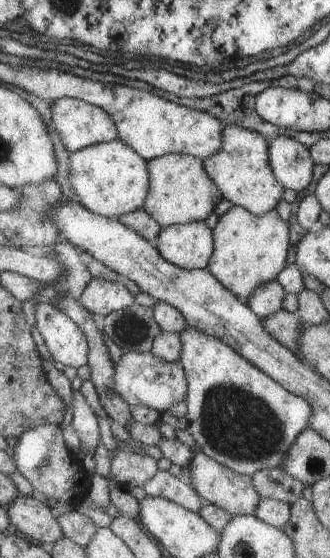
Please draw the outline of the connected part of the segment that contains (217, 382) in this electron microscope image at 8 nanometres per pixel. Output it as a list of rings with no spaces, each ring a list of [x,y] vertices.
[[[188,325],[178,335],[181,343],[179,360],[187,383],[187,412],[180,419],[168,411],[162,412],[159,413],[158,421],[171,425],[174,429],[188,431],[194,438],[198,451],[236,473],[250,477],[255,471],[278,468],[294,438],[307,427],[311,412],[308,403],[279,386],[269,375],[247,362],[218,338],[207,336]]]

